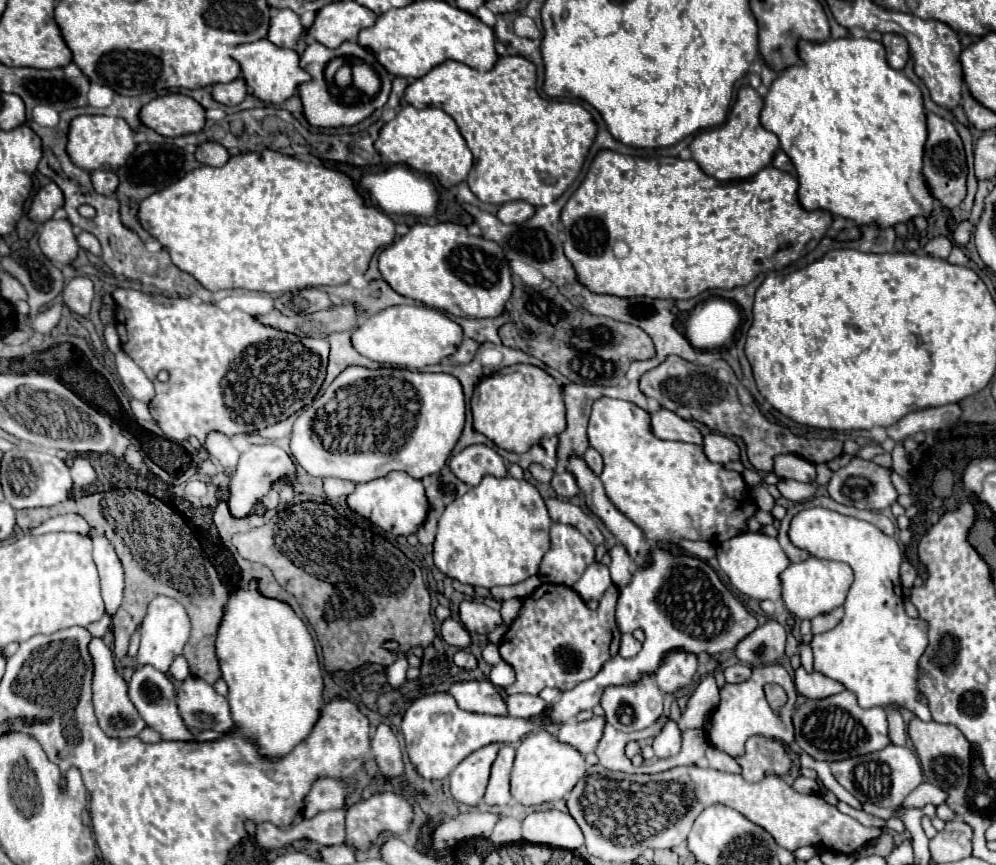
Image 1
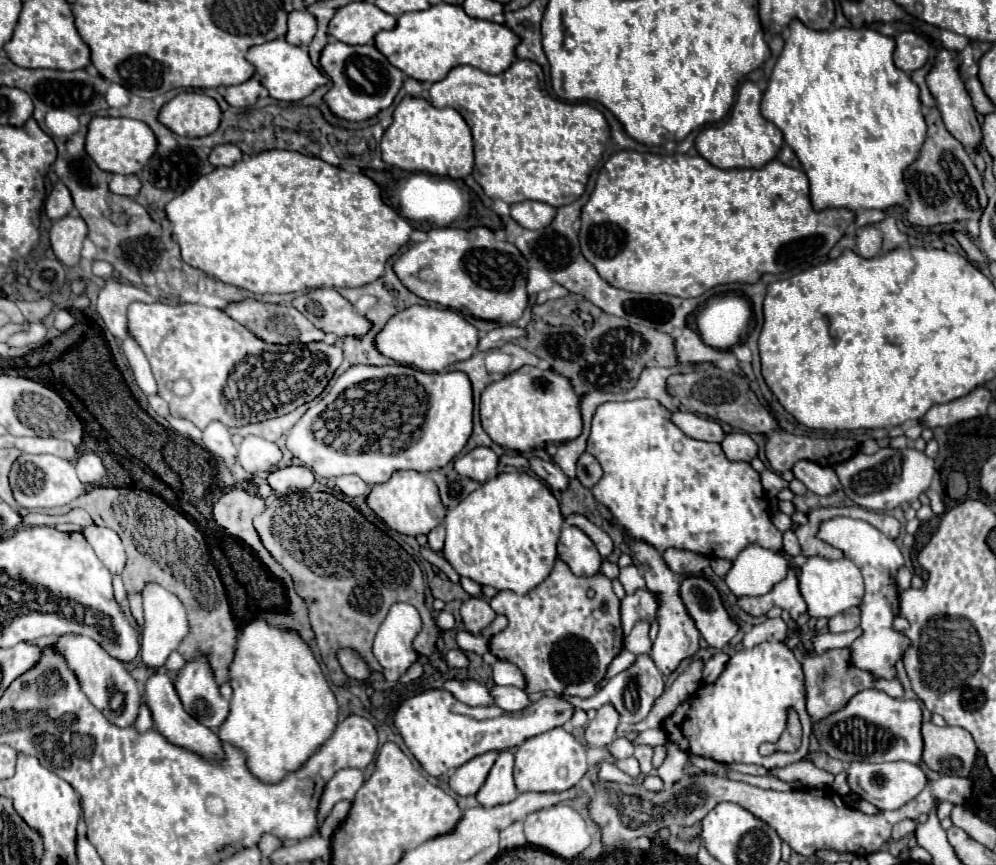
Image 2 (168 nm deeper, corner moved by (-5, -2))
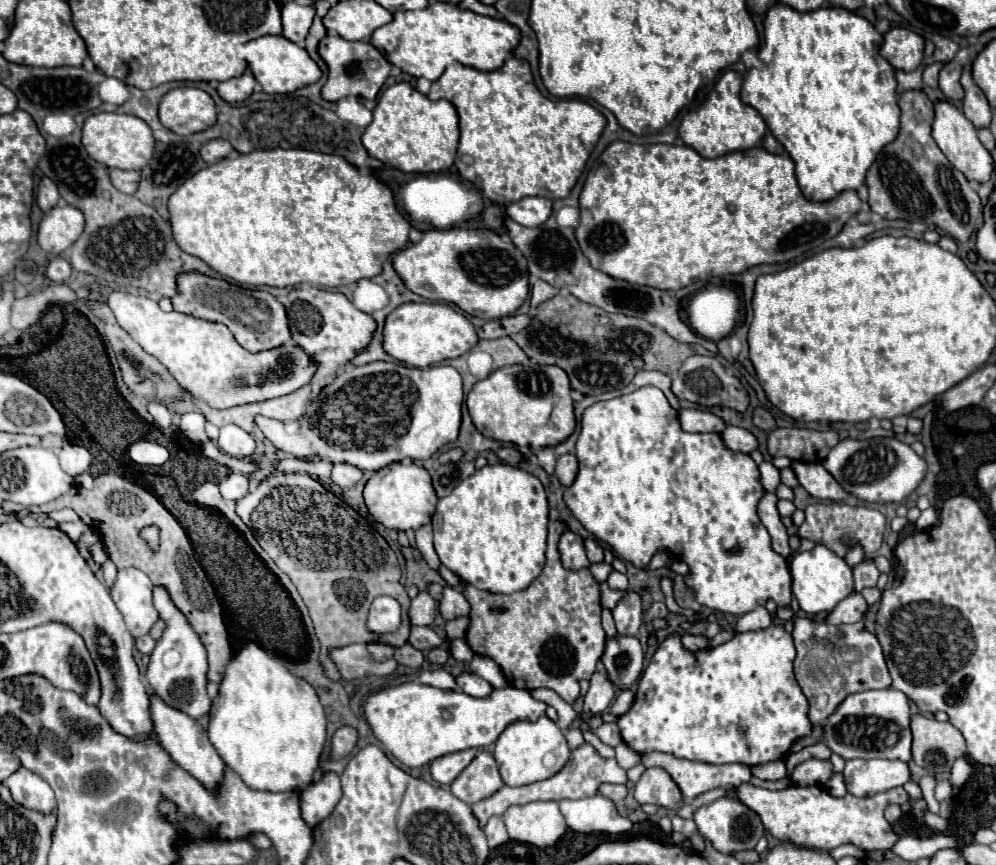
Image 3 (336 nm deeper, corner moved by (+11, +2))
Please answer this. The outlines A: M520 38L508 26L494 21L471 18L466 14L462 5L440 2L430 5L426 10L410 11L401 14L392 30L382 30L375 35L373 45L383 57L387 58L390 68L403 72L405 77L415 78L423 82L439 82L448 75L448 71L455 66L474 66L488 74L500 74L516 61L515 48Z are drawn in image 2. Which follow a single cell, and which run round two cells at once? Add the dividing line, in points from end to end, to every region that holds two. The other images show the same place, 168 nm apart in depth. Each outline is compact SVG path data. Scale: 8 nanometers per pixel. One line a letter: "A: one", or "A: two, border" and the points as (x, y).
A: one

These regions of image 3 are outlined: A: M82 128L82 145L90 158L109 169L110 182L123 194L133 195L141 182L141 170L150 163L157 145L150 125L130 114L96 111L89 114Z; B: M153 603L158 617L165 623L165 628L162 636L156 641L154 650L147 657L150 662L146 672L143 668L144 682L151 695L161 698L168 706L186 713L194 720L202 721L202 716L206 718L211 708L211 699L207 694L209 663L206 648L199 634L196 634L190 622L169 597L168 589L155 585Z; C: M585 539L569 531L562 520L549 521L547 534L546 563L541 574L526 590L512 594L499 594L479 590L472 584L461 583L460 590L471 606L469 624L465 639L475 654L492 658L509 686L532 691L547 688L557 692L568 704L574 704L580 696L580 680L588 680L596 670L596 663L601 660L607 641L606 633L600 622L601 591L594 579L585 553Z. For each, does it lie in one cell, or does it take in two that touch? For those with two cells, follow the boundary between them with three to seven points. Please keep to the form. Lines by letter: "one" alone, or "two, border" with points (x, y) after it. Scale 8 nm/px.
A: two, border (109, 169), (119, 168), (140, 171)
B: one
C: two, border (568, 531), (559, 538), (557, 544), (560, 561), (569, 569), (587, 568)

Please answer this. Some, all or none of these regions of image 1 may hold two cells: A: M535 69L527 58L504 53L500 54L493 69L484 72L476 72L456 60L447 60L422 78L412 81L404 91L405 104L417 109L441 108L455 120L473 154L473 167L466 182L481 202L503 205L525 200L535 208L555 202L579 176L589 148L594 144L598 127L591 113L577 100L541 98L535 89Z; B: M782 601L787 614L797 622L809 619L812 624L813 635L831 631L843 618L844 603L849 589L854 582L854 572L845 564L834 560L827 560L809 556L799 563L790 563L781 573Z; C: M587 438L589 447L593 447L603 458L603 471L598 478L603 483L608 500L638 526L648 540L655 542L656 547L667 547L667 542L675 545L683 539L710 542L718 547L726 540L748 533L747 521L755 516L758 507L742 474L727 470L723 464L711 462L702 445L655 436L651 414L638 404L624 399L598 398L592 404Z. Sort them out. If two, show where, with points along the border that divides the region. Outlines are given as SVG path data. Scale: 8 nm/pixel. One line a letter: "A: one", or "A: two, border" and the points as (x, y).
A: one
B: two, border (843, 607), (834, 607), (825, 613), (816, 615), (810, 620)
C: one

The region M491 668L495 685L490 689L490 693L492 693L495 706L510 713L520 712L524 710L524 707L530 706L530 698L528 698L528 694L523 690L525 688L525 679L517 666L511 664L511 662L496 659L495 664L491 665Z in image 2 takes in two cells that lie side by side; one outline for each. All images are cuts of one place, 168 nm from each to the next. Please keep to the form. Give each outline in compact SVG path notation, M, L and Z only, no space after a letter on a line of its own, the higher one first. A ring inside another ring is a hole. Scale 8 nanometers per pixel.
M496 659L493 670L493 680L497 686L514 686L514 688L525 688L525 679L517 666L504 660Z
M494 685L490 693L492 693L494 705L505 712L520 712L531 704L528 694L523 689L514 688L514 686Z

